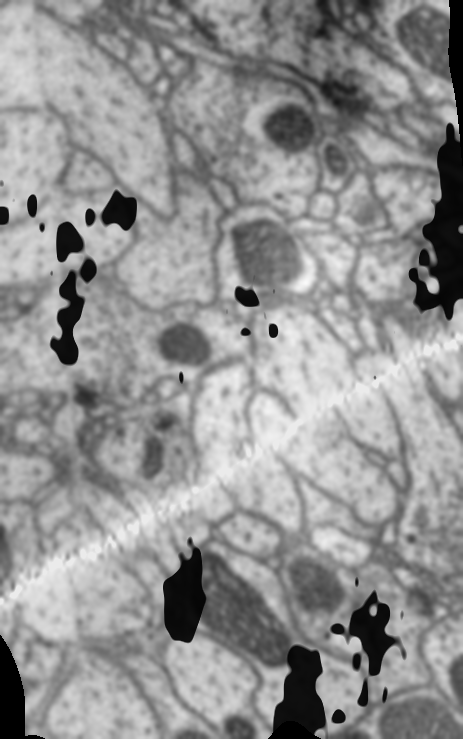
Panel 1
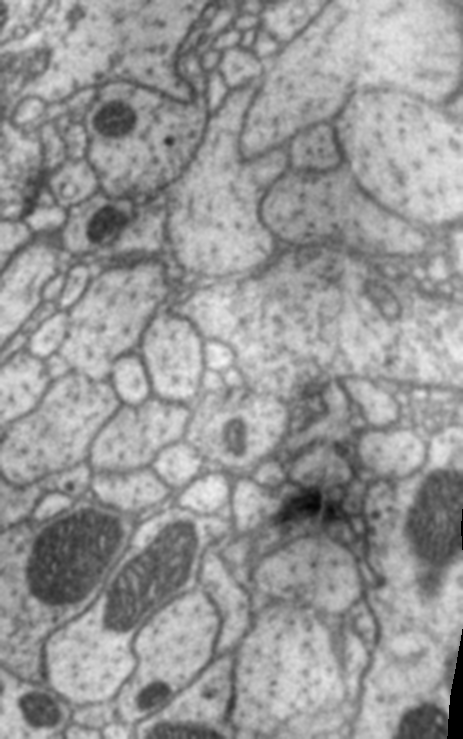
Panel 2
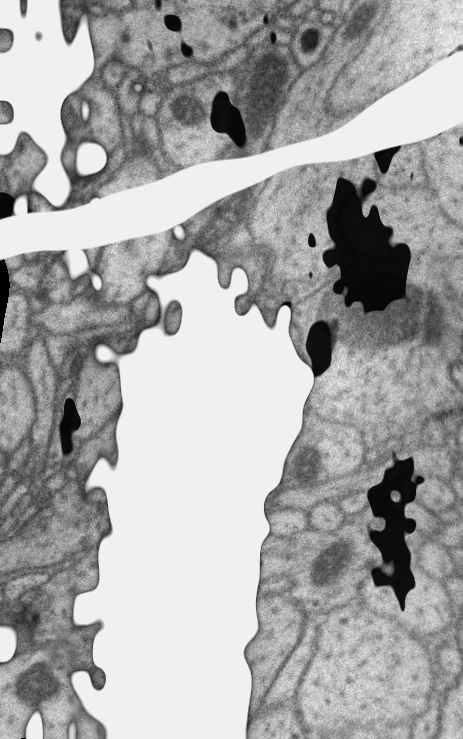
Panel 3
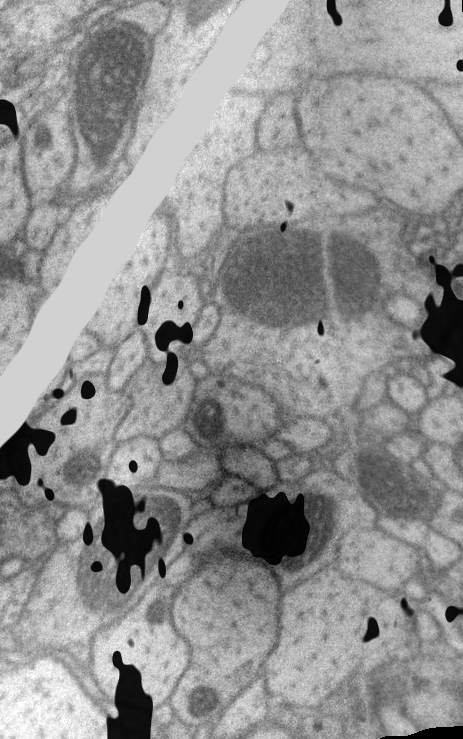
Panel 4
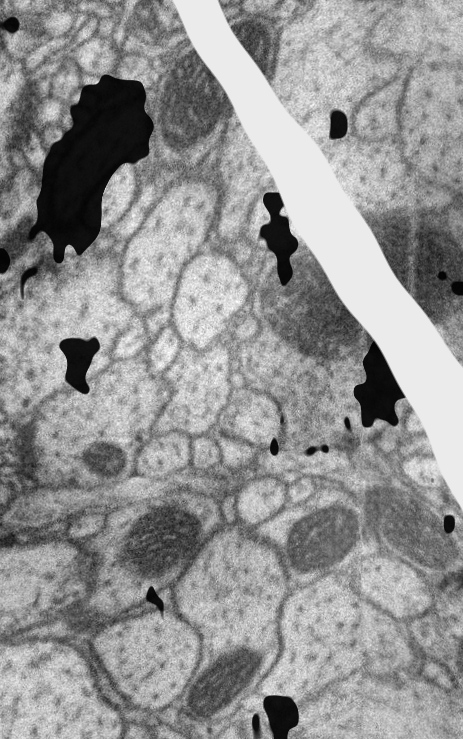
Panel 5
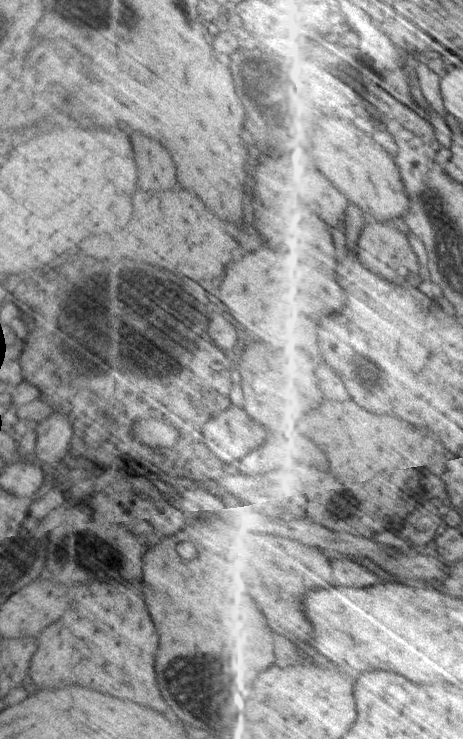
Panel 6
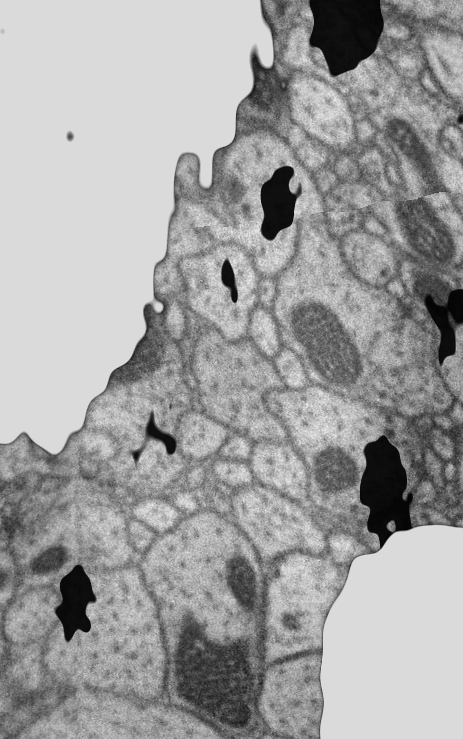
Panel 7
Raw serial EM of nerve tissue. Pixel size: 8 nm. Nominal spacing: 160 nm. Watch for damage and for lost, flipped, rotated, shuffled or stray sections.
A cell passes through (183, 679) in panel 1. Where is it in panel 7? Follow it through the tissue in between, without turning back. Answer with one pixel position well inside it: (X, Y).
(209, 568)

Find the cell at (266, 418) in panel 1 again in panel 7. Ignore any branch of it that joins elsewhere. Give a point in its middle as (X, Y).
(263, 331)

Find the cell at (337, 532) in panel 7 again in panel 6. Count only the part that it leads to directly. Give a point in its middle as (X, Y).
(347, 572)

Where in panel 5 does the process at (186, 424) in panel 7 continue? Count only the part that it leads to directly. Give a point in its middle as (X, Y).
(251, 416)

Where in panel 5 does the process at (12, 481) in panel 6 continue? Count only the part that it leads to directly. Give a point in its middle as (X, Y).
(432, 472)

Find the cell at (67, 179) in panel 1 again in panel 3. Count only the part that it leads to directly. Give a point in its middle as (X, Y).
(399, 166)

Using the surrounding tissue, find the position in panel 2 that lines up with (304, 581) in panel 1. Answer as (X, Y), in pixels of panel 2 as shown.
(86, 556)

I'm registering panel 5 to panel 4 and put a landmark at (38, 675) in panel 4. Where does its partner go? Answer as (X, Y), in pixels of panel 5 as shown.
(37, 667)

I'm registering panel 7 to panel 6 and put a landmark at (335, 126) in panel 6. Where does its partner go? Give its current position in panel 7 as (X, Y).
(330, 117)

